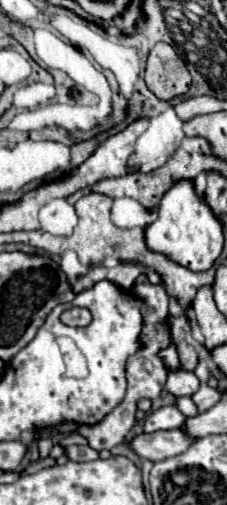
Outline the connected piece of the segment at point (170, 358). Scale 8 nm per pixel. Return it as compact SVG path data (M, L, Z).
M172 343L168 349L164 349L164 351L160 351L160 357L164 359L164 363L166 363L166 367L168 369L178 369L180 367L180 363L178 363L178 353L176 353L176 345Z

